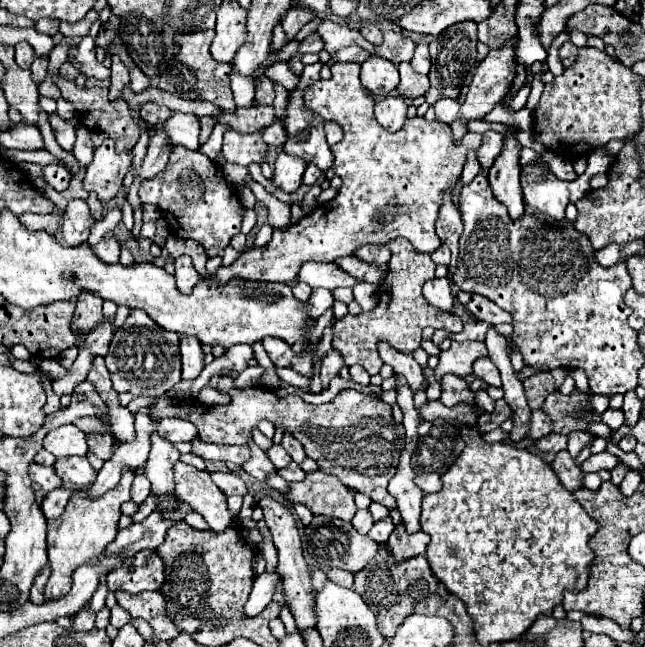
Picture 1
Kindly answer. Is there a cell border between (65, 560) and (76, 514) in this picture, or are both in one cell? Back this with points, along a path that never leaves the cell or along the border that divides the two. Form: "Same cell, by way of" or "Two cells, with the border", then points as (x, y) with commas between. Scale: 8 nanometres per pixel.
Same cell, by way of (72, 537)

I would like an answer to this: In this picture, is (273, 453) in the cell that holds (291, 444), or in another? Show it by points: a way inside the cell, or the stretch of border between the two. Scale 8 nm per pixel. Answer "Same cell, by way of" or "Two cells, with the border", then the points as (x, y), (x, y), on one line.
Two cells, with the border (281, 444), (283, 446), (283, 449), (285, 449), (285, 451), (287, 451), (287, 453), (291, 456), (292, 460)

